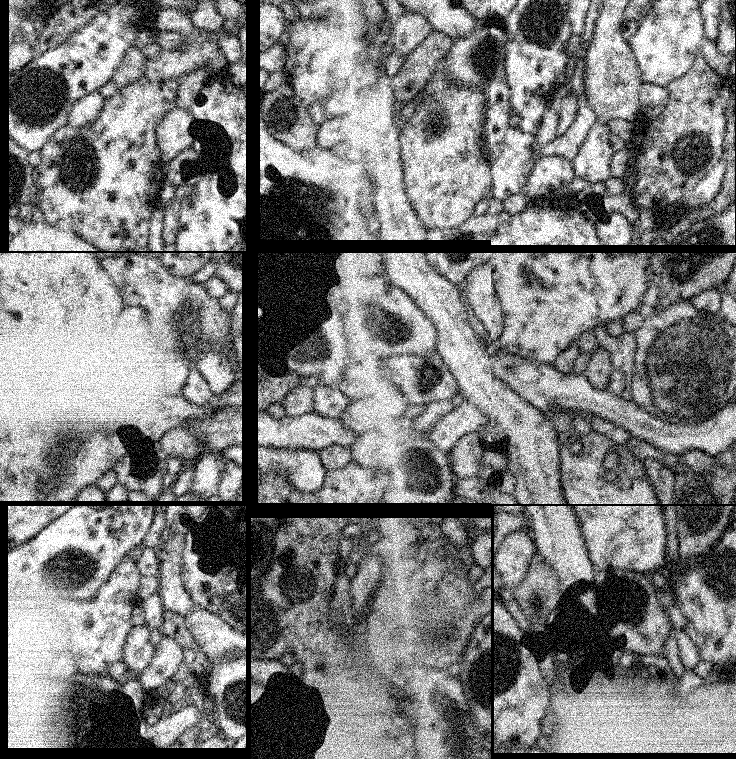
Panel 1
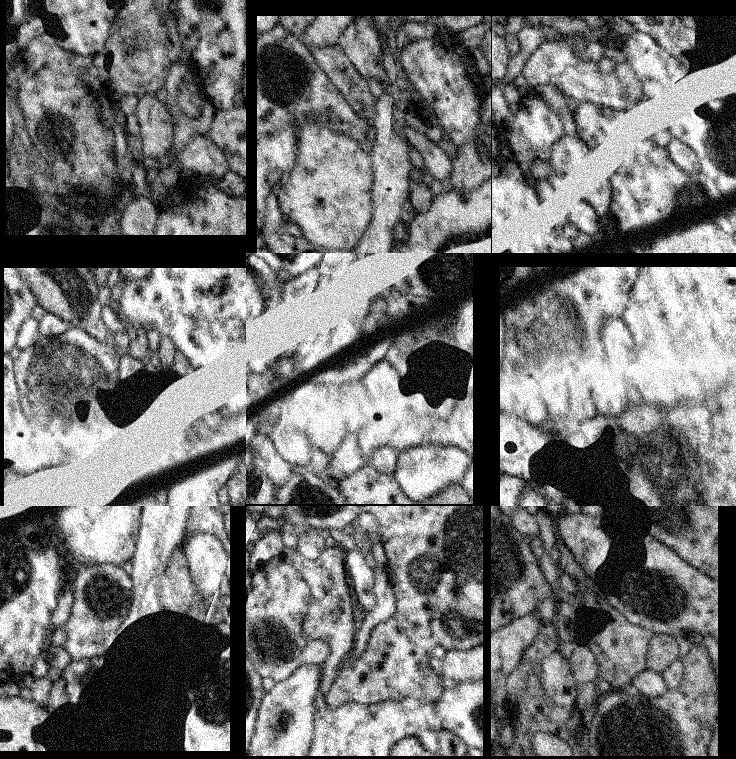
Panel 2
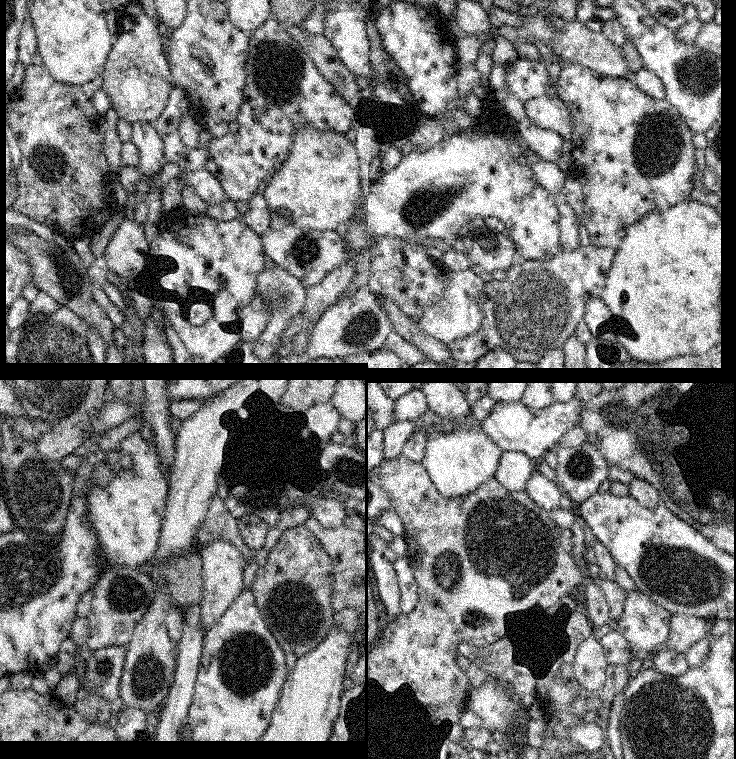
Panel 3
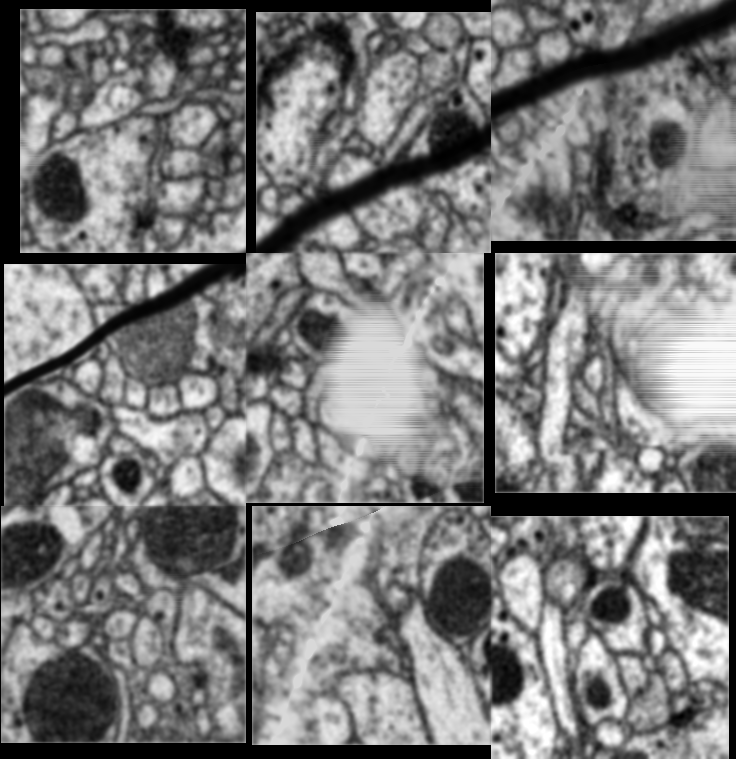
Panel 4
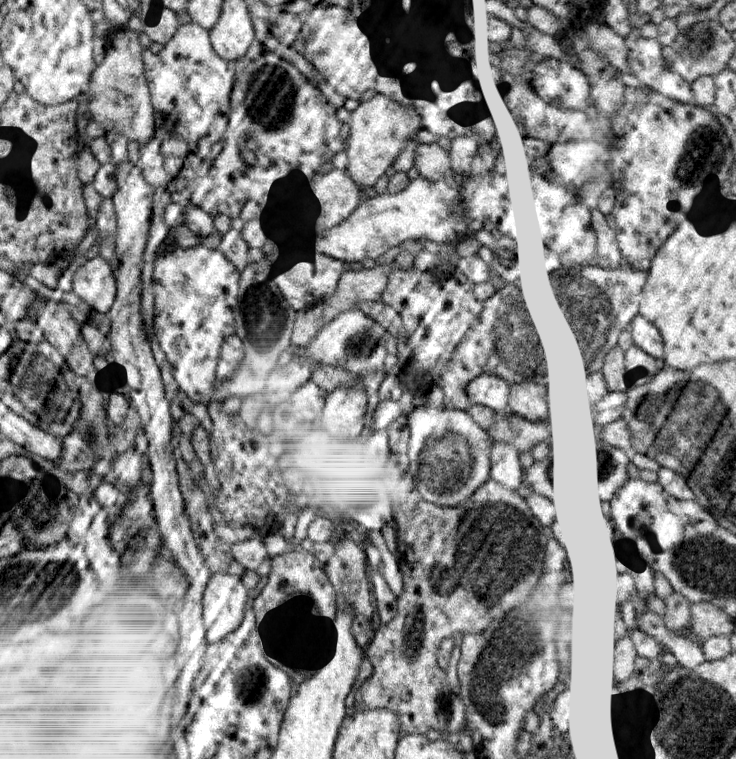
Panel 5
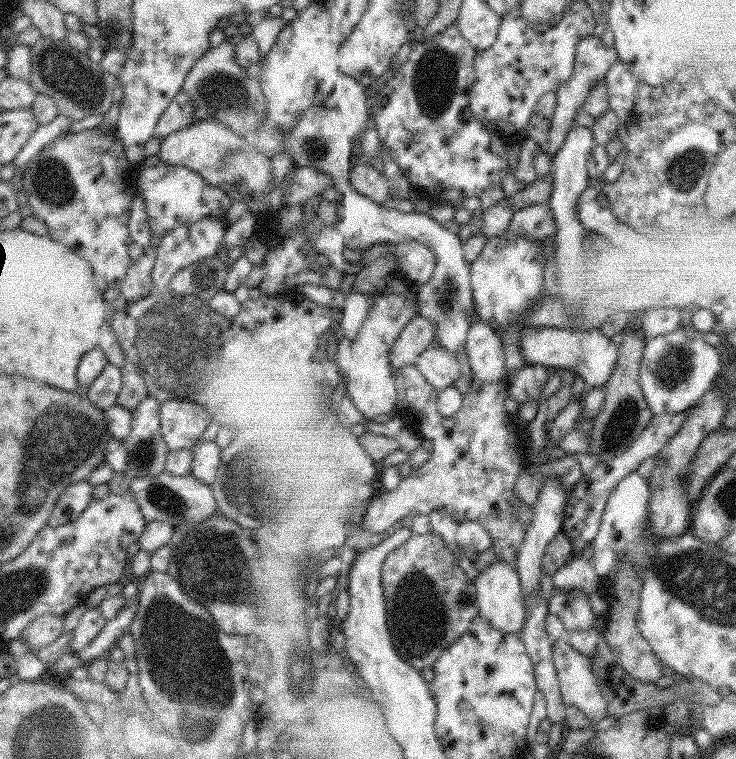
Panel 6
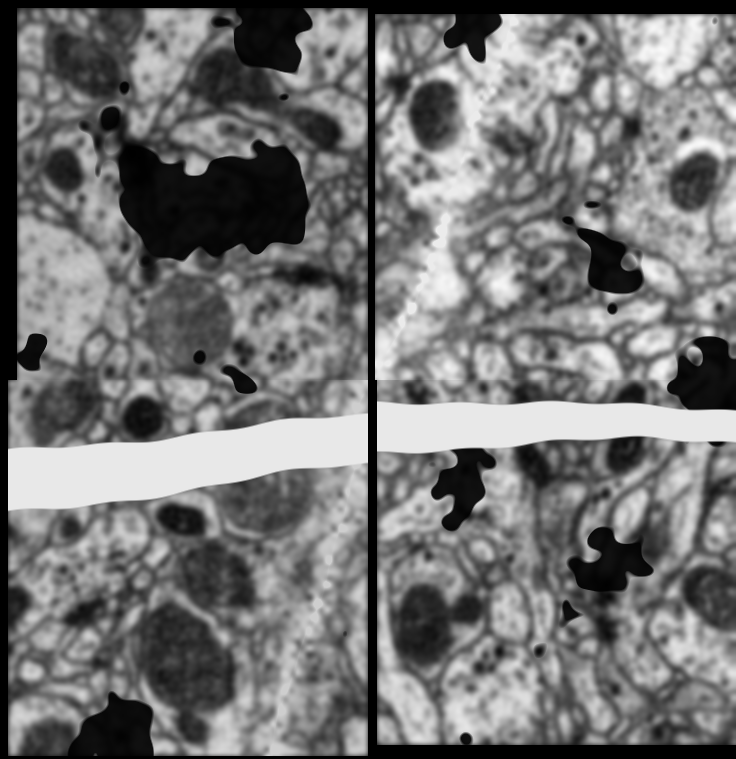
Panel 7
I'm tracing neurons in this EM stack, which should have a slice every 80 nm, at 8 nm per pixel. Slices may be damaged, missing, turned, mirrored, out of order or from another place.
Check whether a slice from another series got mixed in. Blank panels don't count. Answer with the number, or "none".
none

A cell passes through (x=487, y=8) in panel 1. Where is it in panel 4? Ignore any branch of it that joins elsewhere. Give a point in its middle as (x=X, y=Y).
(x=438, y=69)

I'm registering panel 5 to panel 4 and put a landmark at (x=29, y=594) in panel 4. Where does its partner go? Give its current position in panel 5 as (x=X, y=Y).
(x=694, y=607)

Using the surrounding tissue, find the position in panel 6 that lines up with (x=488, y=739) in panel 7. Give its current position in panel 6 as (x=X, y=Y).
(x=477, y=733)

